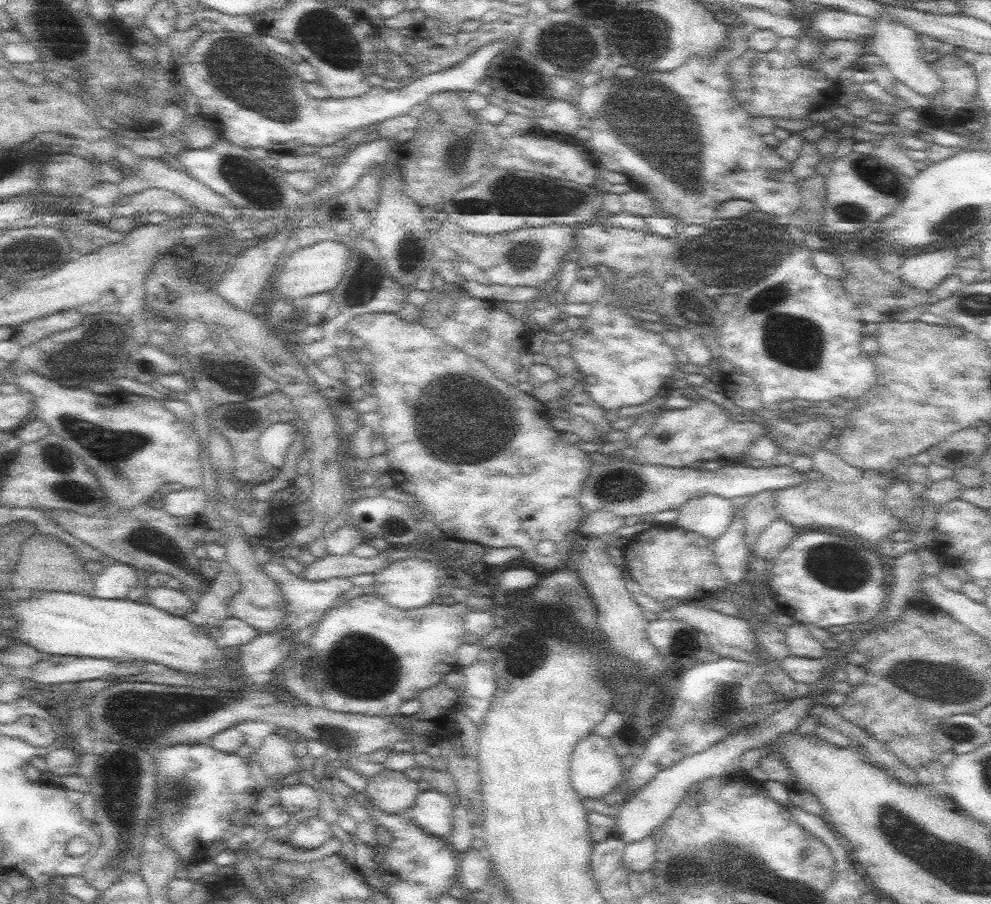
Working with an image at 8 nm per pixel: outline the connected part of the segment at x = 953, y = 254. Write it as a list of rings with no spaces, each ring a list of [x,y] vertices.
[[[946,247],[920,254],[915,251],[907,256],[898,270],[904,285],[926,292],[934,290],[950,274],[954,274],[963,259],[958,257],[958,248]]]

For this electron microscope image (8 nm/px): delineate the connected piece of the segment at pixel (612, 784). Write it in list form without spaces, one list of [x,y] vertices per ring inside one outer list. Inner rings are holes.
[[[592,733],[583,738],[574,750],[571,760],[572,786],[582,798],[604,798],[623,782],[625,770],[611,739]]]

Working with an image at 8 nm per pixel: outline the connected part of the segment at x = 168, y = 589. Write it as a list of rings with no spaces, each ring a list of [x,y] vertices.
[[[173,584],[156,588],[149,587],[145,597],[149,599],[148,604],[175,616],[184,617],[195,610],[192,600]]]

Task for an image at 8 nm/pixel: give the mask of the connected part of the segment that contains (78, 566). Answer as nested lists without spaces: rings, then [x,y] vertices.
[[[36,532],[22,545],[19,563],[12,575],[12,588],[18,601],[24,601],[24,599],[30,599],[34,595],[42,595],[48,592],[77,593],[92,597],[94,596],[94,582],[90,580],[90,576],[93,575],[86,572],[84,568],[87,570],[87,563],[78,555],[77,549],[58,540],[56,536],[43,536]]]

